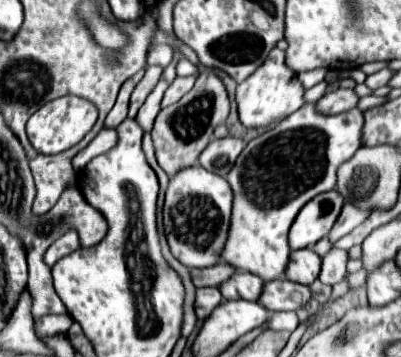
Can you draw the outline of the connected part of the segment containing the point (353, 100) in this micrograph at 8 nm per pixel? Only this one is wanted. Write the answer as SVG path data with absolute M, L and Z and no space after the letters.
M334 87L328 89L318 101L316 101L316 109L320 109L320 113L344 113L348 109L354 109L358 103L358 97L352 89L342 89L342 87Z

